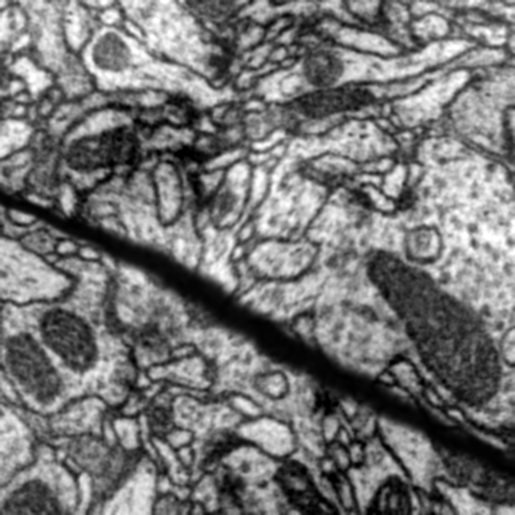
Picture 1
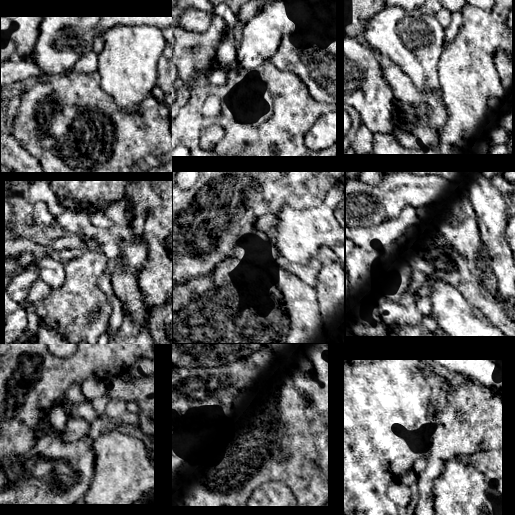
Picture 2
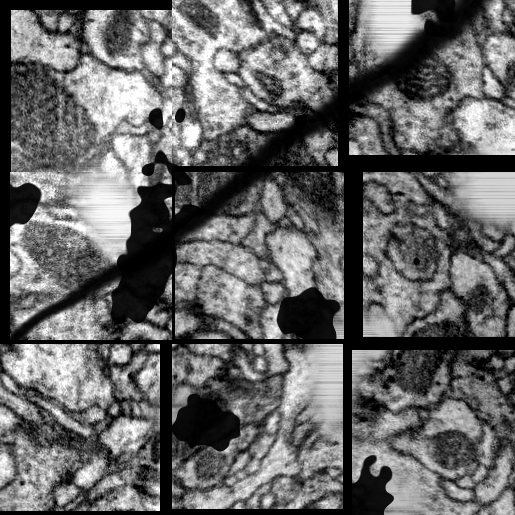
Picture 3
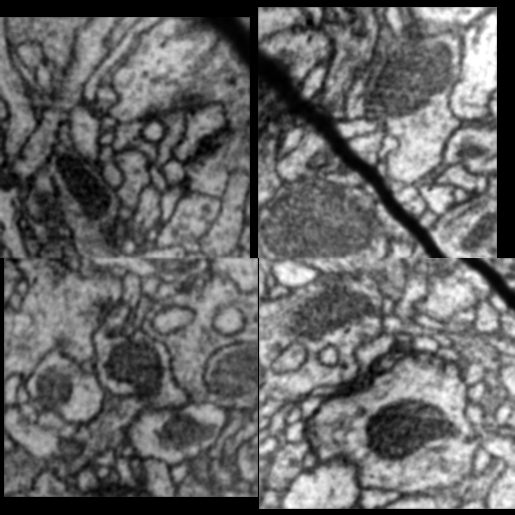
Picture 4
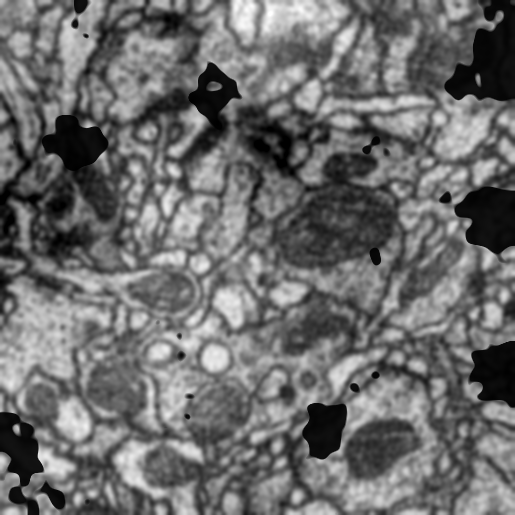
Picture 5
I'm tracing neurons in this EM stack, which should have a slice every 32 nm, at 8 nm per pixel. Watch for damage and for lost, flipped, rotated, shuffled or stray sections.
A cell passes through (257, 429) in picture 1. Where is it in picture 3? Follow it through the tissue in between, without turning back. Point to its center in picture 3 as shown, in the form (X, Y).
(225, 60)

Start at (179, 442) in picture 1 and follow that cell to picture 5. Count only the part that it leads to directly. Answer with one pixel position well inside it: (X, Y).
(457, 336)

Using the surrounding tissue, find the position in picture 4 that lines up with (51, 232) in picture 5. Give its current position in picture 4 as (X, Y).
(37, 229)

